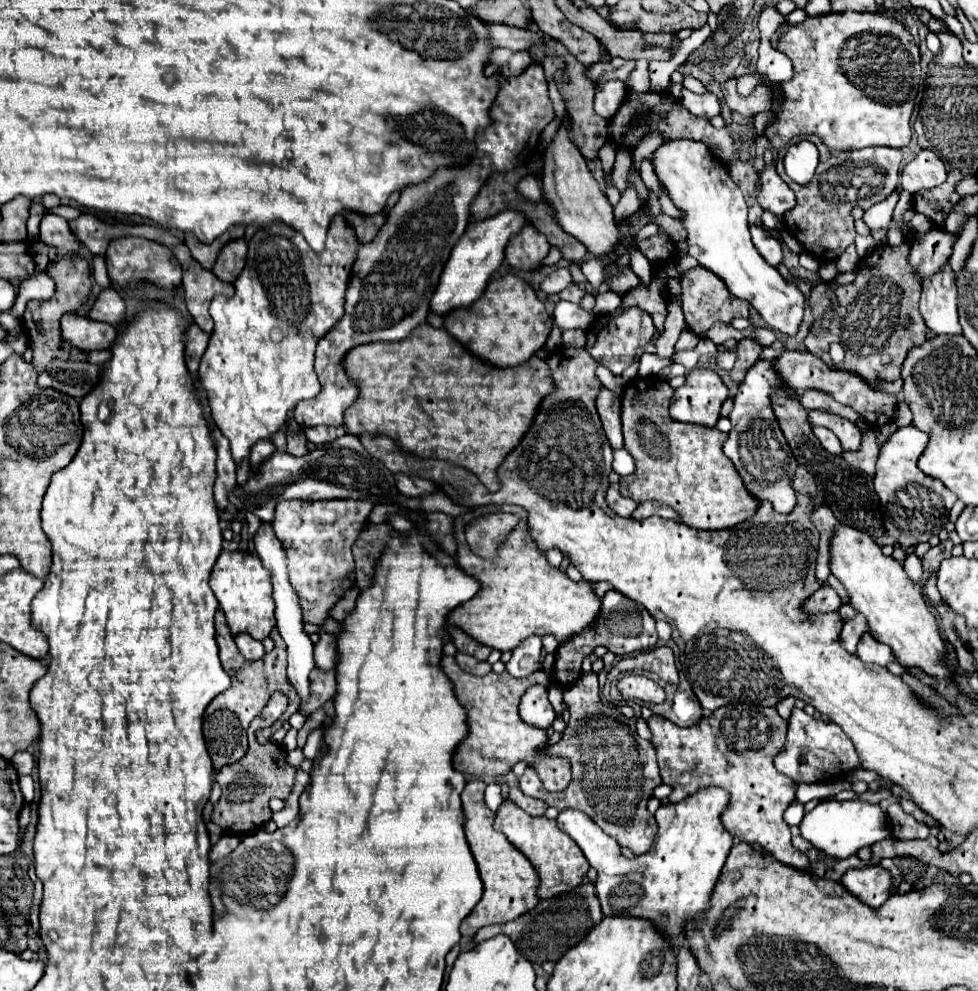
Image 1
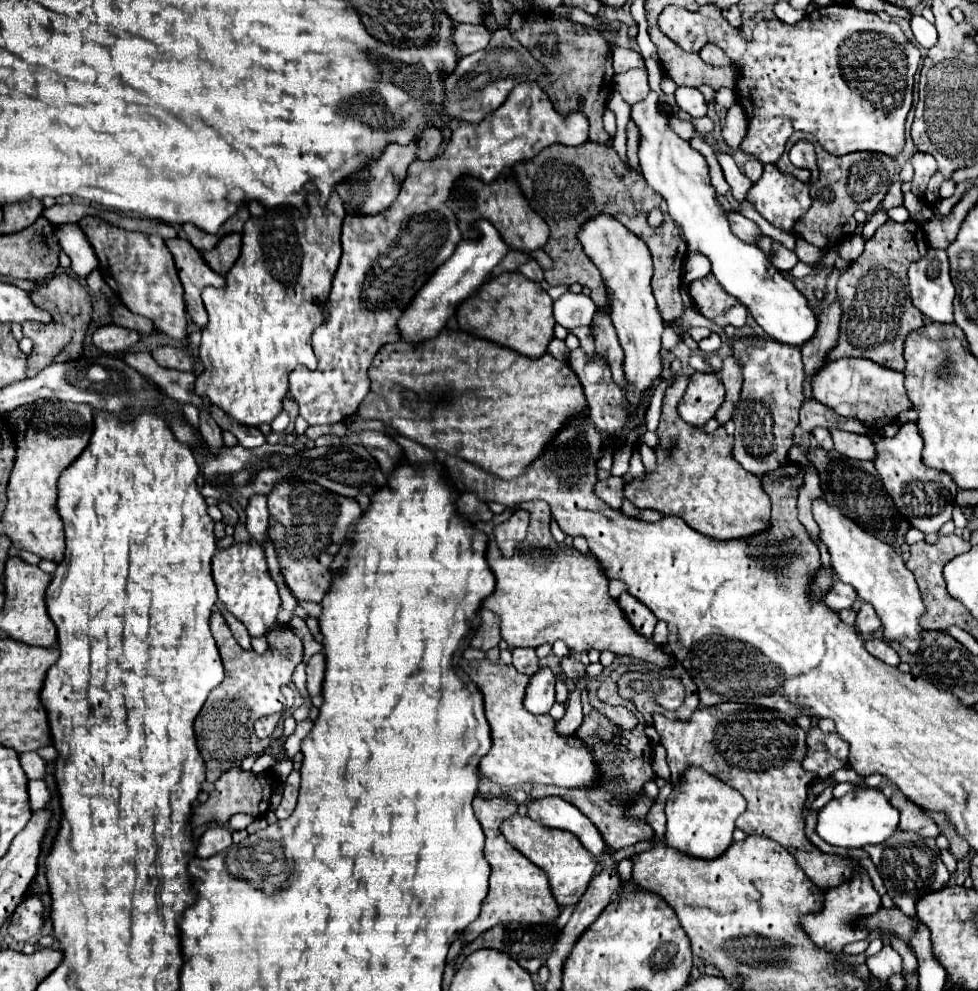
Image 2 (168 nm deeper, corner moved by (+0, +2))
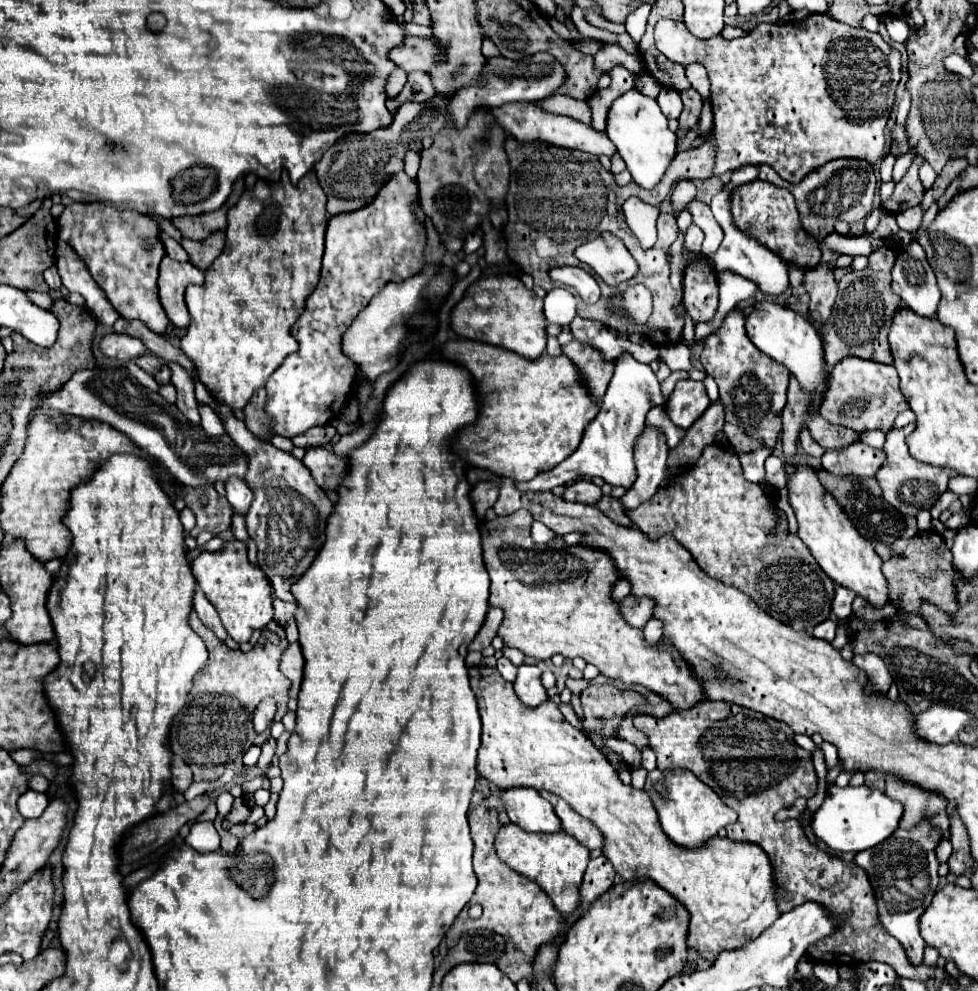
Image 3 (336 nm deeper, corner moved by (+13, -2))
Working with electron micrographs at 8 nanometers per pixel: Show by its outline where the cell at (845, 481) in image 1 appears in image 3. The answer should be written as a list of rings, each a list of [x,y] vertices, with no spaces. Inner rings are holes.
[[[818,469],[818,475],[820,475],[820,481],[826,487],[826,491],[830,491],[834,495],[834,499],[850,515],[854,527],[858,527],[862,537],[866,537],[868,541],[890,543],[890,541],[896,541],[898,537],[914,537],[918,533],[916,517],[914,515],[902,515],[890,503],[886,503],[884,497],[882,497],[880,485],[874,477],[868,477],[868,479],[862,479],[862,477],[838,479],[832,473],[826,473],[824,469]]]

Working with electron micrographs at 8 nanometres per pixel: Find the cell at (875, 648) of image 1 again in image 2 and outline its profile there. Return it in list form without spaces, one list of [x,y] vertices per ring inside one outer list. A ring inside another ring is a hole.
[[[869,639],[869,641],[865,641],[865,647],[867,647],[867,651],[869,651],[873,657],[877,657],[879,661],[883,661],[883,663],[887,663],[887,665],[893,665],[893,667],[899,665],[897,651],[895,651],[891,645],[887,645],[885,641],[881,641],[881,639]]]

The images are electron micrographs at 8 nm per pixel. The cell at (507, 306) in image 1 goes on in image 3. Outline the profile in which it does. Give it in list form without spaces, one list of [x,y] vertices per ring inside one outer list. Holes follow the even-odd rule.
[[[492,275],[472,283],[464,299],[452,309],[452,329],[462,339],[504,347],[526,359],[538,359],[546,349],[546,319],[542,299],[526,289],[516,275]]]

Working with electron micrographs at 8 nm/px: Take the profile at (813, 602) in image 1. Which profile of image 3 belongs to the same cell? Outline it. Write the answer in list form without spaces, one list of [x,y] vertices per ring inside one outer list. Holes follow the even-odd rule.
[[[838,585],[836,587],[836,595],[834,595],[834,605],[832,605],[832,613],[838,617],[838,619],[846,619],[850,617],[852,613],[852,601],[854,601],[856,593]]]

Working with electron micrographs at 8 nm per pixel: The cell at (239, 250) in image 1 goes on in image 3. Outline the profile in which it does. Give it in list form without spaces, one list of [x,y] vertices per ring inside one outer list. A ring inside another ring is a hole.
[[[224,231],[212,233],[210,237],[206,237],[204,241],[192,241],[192,239],[182,239],[180,245],[186,249],[186,253],[190,255],[190,263],[202,271],[206,271],[212,261],[222,253],[224,249]]]

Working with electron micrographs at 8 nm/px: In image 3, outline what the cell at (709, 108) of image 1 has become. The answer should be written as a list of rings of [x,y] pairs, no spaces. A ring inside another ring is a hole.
[[[662,87],[660,95],[656,97],[662,113],[668,117],[668,119],[678,119],[680,113],[682,113],[682,99],[678,95],[676,89],[672,87]]]

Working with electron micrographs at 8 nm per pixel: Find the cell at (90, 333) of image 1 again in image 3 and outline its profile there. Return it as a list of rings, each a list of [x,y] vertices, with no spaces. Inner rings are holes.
[[[112,333],[112,335],[106,335],[102,341],[100,341],[100,349],[104,355],[108,357],[116,357],[118,361],[126,363],[130,359],[136,359],[140,355],[146,353],[146,345],[142,341],[138,341],[136,337],[130,337],[130,335],[118,335],[118,333]]]

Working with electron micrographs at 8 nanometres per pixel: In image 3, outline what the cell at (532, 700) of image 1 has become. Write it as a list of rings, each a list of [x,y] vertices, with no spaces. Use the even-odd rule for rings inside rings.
[[[520,665],[518,677],[514,681],[514,691],[520,697],[520,701],[528,707],[538,707],[548,699],[546,689],[540,681],[540,667],[538,665]]]

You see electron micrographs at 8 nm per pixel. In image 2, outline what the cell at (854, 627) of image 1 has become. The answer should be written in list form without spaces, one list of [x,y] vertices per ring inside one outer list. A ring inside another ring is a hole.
[[[863,603],[863,607],[859,609],[857,621],[855,621],[855,629],[857,629],[857,635],[859,635],[861,639],[869,639],[869,637],[879,629],[879,617],[877,617],[877,613],[871,609],[871,605]]]

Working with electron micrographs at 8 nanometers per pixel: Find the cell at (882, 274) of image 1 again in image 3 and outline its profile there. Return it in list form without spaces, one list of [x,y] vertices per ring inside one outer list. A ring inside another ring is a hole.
[[[882,247],[868,257],[868,265],[862,271],[846,273],[838,281],[838,299],[832,315],[822,325],[822,339],[826,347],[826,363],[834,367],[840,359],[854,355],[860,359],[872,359],[878,363],[892,363],[888,347],[888,329],[894,313],[900,307],[900,297],[892,293],[890,269],[896,259],[896,249]]]

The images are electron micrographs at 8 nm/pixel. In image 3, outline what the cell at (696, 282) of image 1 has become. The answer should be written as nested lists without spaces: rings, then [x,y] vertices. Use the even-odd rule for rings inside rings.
[[[698,257],[684,269],[682,301],[694,323],[712,321],[718,309],[718,279],[710,261]]]

